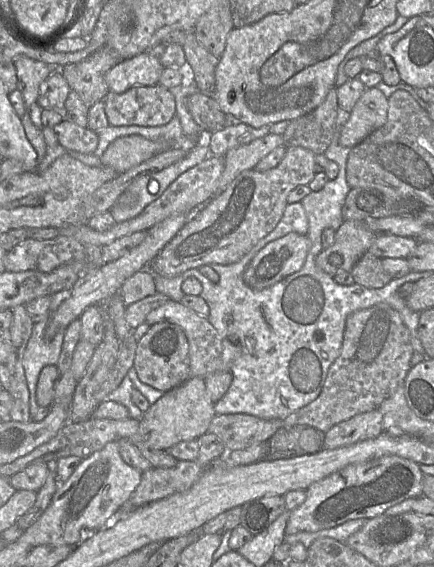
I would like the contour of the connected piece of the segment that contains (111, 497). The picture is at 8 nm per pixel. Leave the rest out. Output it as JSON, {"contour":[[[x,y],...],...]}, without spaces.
{"contour":[[[117,440],[84,458],[72,475],[60,484],[45,512],[22,532],[32,548],[41,545],[78,546],[87,535],[107,527],[116,511],[124,505],[141,481],[141,472],[121,457]]]}

